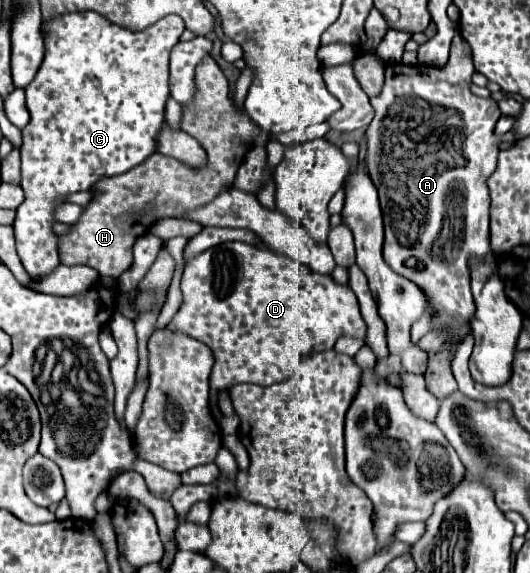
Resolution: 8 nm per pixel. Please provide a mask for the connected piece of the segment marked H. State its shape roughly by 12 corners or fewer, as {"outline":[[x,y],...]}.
{"outline":[[208,55],[182,129],[192,175],[155,152],[100,179],[58,237],[62,265],[118,279],[134,235],[232,187],[266,133],[238,111]]}

